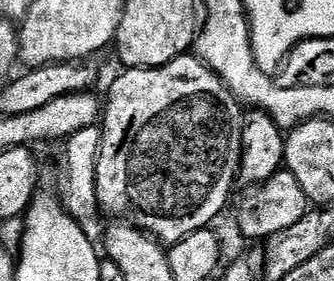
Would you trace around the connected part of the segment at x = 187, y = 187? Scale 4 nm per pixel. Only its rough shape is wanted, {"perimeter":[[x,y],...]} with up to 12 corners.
{"perimeter":[[196,54],[103,103],[97,201],[172,245],[241,169],[242,104]]}

